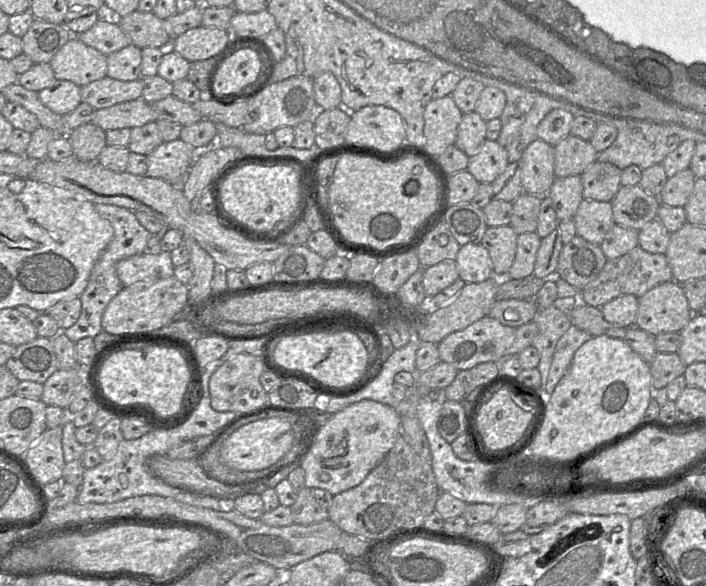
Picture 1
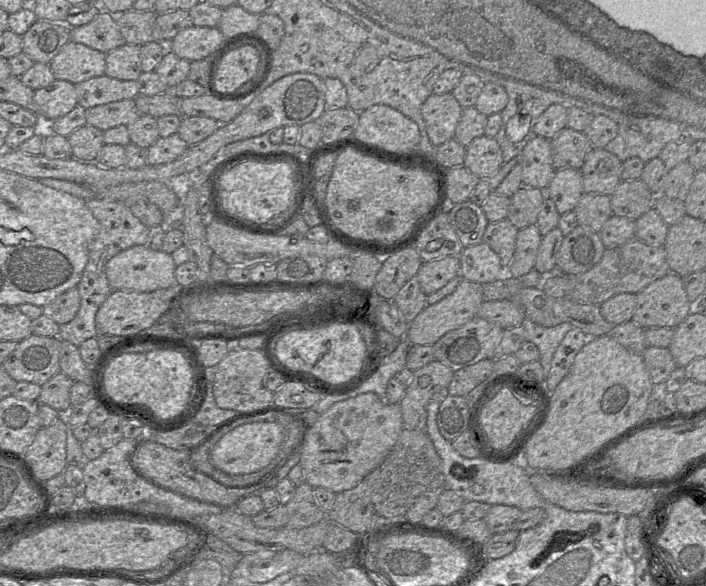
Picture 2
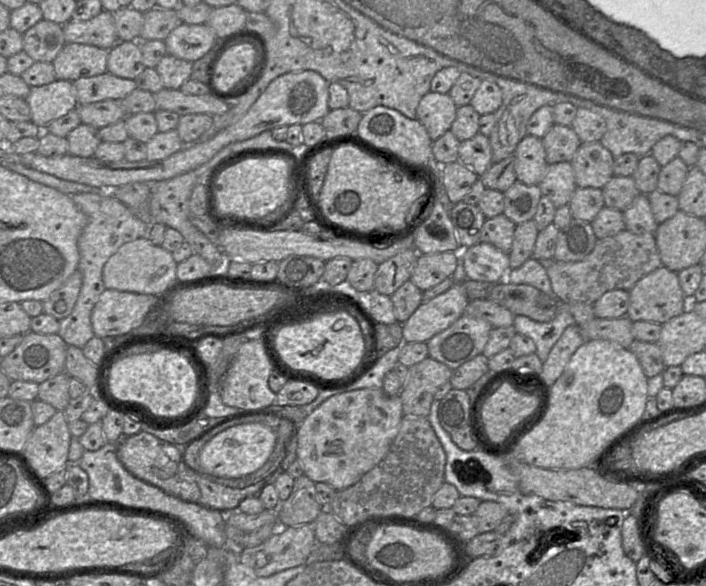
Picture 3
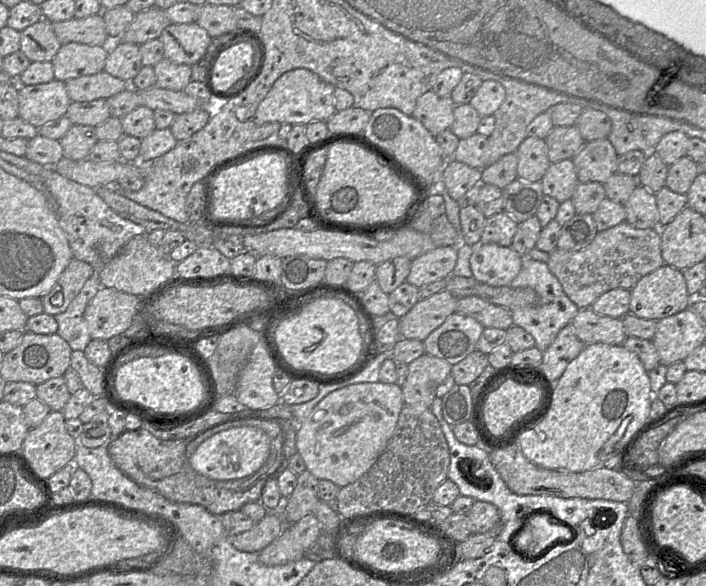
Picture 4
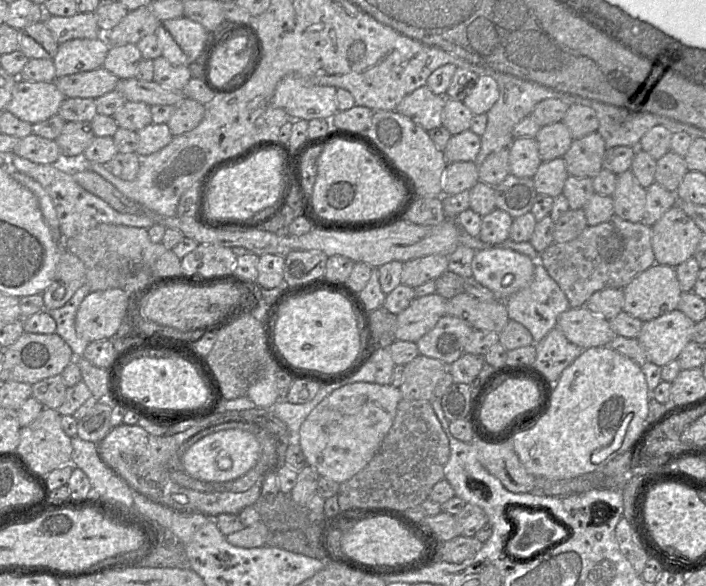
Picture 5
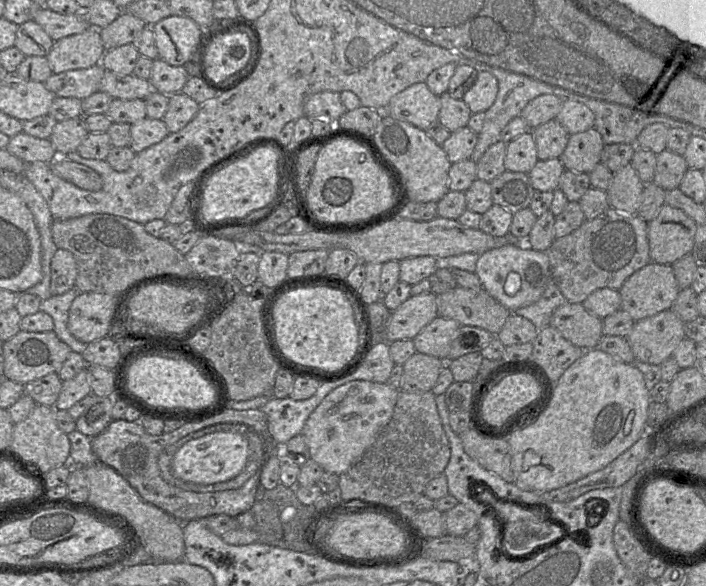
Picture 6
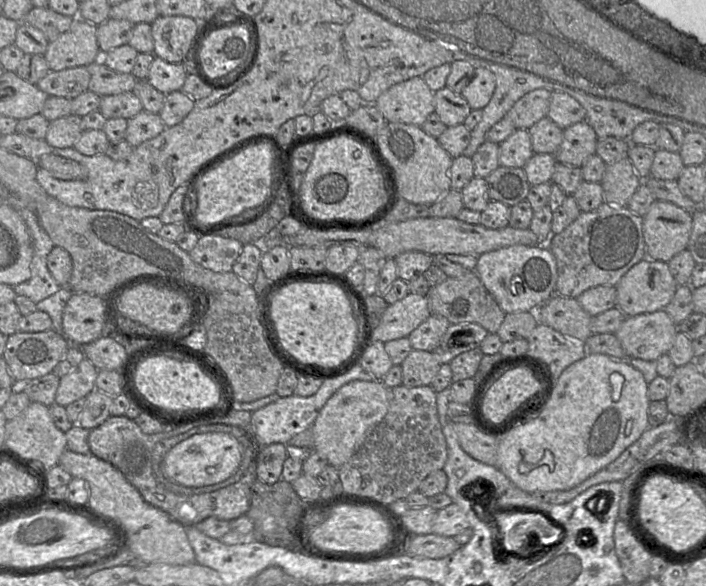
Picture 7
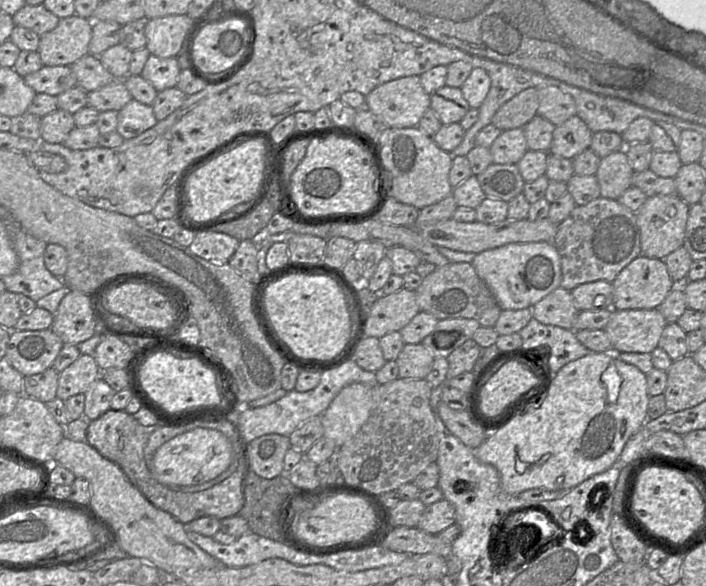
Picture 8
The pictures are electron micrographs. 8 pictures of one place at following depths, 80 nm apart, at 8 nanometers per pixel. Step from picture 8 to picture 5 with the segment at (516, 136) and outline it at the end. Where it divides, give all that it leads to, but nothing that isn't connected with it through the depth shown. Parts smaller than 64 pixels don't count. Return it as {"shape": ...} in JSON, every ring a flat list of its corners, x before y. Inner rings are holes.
{"shape":[[516,138,509,146,510,174,532,179,542,160,535,138]]}

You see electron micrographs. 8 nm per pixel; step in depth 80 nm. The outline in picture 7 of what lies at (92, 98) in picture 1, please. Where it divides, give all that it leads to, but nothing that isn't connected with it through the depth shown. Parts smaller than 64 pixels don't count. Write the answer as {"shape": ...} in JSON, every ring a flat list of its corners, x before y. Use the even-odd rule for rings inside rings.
{"shape":[[88,67,50,71,36,84,48,96,74,99,89,90,91,75]]}

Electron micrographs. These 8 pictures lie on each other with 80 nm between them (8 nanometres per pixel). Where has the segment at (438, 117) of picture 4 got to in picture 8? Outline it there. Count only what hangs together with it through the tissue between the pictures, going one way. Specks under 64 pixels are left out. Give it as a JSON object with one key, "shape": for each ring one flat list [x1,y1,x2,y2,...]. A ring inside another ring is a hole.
{"shape":[[408,76,384,83,365,97,365,108,379,117,389,128,417,127,430,108,430,95,425,92,420,76]]}

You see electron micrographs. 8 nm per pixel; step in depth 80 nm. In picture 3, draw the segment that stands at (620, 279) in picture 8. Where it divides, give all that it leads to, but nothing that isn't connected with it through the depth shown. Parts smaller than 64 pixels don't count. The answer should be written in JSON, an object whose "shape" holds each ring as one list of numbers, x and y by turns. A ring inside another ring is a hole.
{"shape":[[660,266,629,291,626,317,637,321,664,324,683,313,690,305,683,293,678,274]]}

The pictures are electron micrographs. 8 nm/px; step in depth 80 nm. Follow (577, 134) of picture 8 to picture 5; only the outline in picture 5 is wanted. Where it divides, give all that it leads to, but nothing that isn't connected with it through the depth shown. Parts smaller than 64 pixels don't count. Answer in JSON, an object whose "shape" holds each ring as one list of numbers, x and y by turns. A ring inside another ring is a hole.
{"shape":[[598,132,574,139,563,156,569,176,594,178,603,169,603,158,607,147]]}

